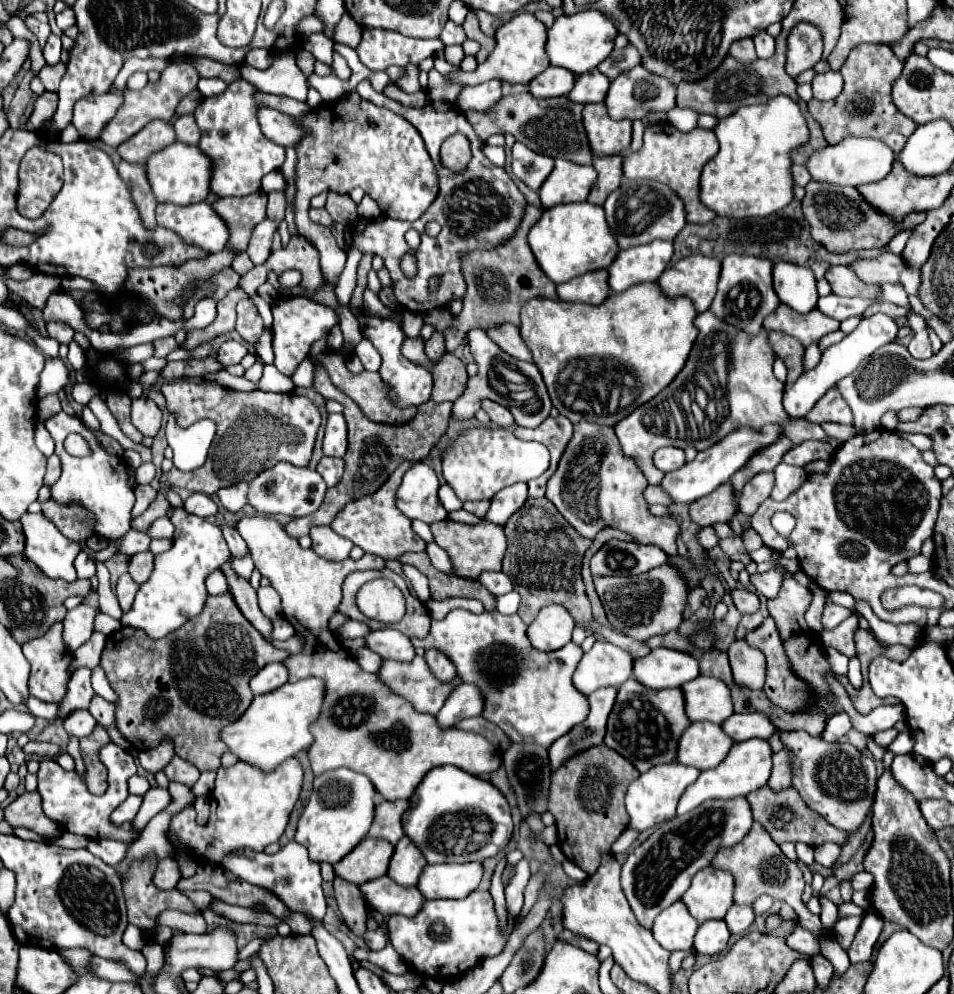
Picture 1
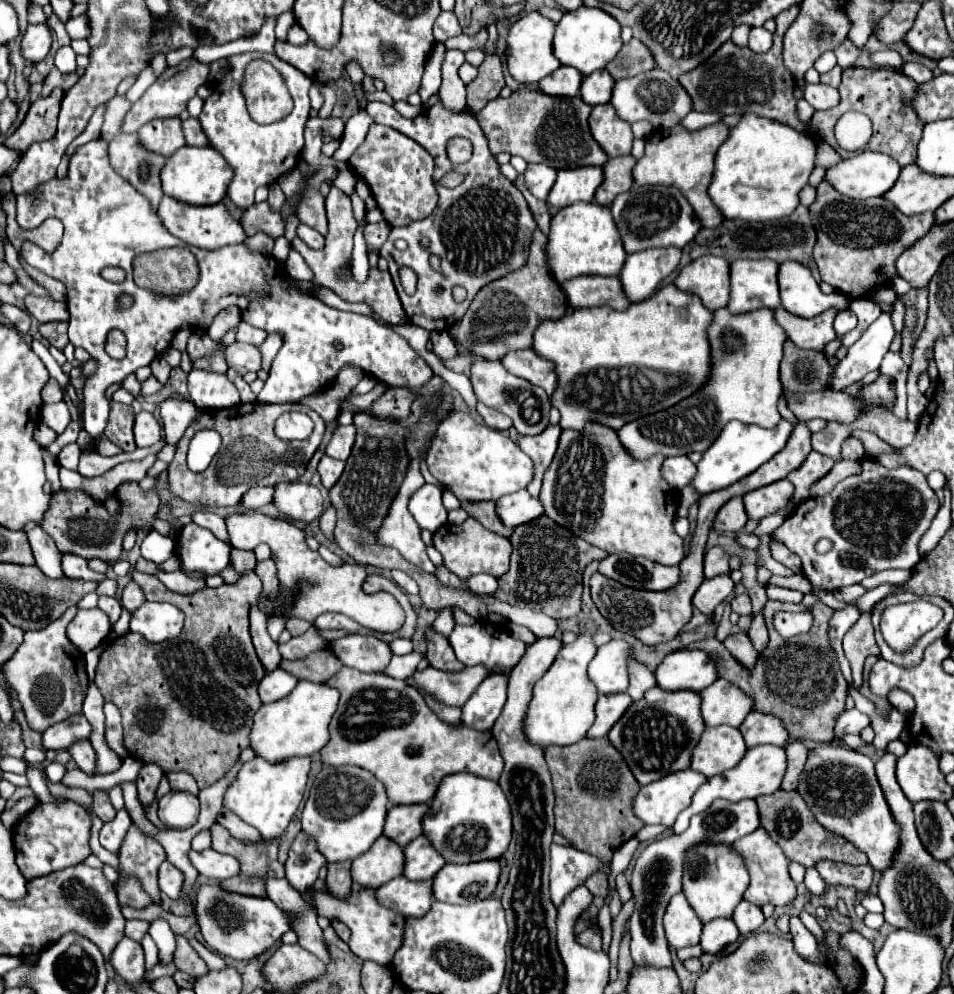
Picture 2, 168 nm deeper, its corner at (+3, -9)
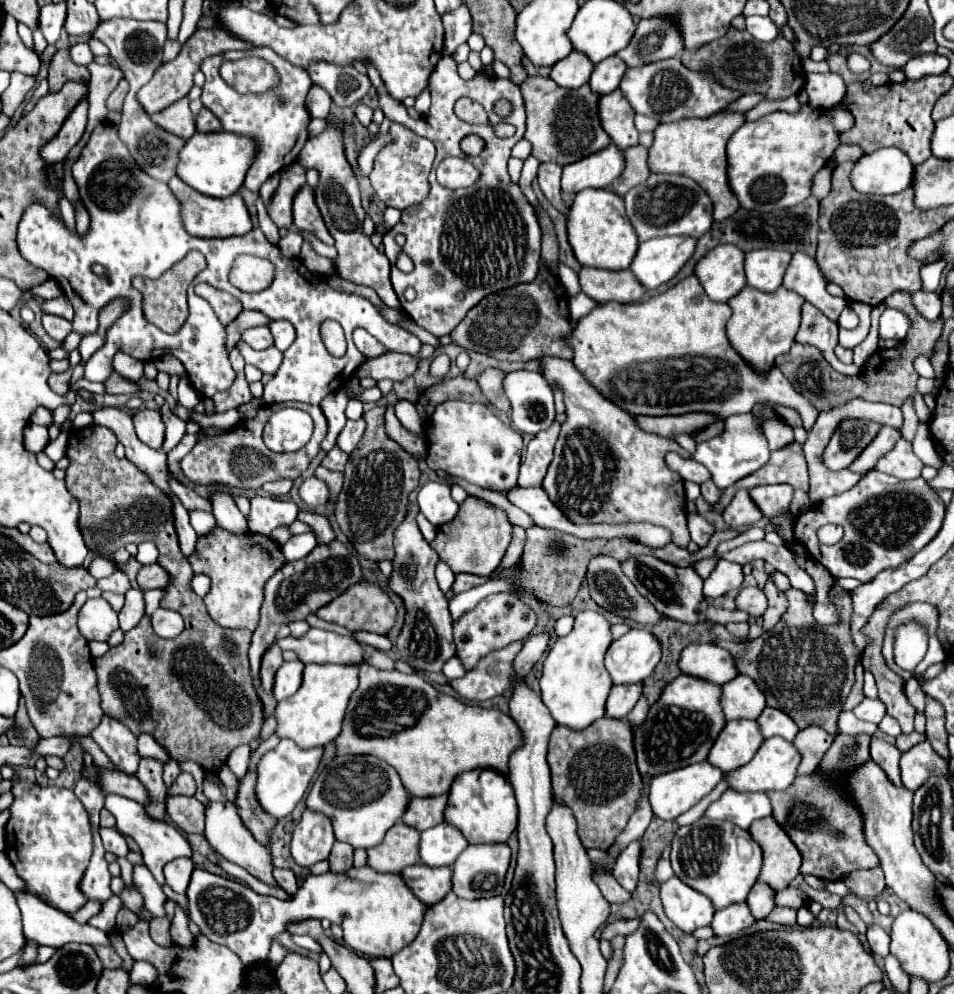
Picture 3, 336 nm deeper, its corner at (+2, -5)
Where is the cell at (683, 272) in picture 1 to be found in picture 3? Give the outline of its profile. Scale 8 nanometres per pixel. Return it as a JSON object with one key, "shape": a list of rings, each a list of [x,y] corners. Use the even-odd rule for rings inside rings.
{"shape":[[[730,244],[716,246],[696,264],[696,276],[712,300],[728,302],[746,286],[744,252]]]}

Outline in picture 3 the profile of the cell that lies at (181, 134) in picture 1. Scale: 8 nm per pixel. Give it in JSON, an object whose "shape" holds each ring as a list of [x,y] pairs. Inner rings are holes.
{"shape":[[[202,108],[202,110],[200,110],[200,114],[196,116],[196,130],[198,130],[198,132],[222,130],[222,124],[218,122],[218,118],[216,118],[216,116],[214,116],[210,110]]]}

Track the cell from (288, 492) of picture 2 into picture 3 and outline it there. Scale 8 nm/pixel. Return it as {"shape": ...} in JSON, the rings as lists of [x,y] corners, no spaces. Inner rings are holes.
{"shape":[[[310,476],[300,486],[300,496],[308,506],[322,506],[330,500],[328,484],[316,476]]]}

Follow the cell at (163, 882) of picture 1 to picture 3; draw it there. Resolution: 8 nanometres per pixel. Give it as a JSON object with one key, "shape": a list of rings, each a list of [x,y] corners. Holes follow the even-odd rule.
{"shape":[[[176,858],[176,860],[168,862],[168,864],[164,866],[166,884],[168,884],[174,892],[178,892],[178,894],[186,894],[186,888],[188,888],[192,870],[194,870],[192,858]]]}

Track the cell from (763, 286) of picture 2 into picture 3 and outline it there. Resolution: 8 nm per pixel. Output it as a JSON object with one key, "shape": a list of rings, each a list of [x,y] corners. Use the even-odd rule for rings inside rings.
{"shape":[[[752,250],[746,254],[746,282],[748,286],[774,292],[782,284],[782,276],[790,264],[792,254],[786,250]]]}

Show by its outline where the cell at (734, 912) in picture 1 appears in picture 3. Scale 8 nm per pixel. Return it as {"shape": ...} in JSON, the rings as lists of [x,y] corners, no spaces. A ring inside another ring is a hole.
{"shape":[[[756,882],[756,884],[754,884],[754,888],[752,888],[750,894],[748,894],[746,904],[750,906],[752,916],[754,916],[756,920],[762,920],[762,918],[766,918],[766,916],[772,912],[772,908],[776,906],[774,894],[776,894],[774,888],[766,886],[764,882]]]}

